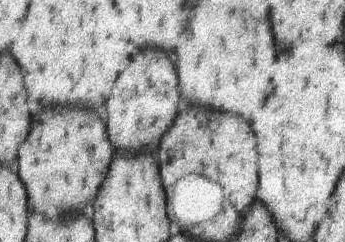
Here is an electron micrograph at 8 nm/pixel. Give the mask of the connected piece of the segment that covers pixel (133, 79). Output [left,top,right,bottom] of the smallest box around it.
[106,49,180,153]

